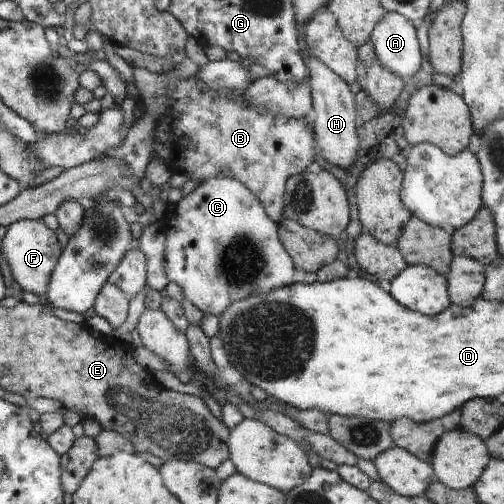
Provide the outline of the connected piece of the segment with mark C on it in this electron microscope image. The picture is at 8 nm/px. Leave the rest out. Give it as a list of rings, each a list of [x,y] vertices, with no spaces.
[[[218,177],[208,178],[187,196],[183,196],[169,211],[160,218],[160,232],[166,236],[166,260],[164,270],[168,280],[182,288],[183,298],[190,300],[203,314],[220,316],[232,302],[244,300],[250,294],[268,294],[274,288],[284,288],[295,284],[294,264],[278,234],[278,225],[274,224],[260,200],[238,180]]]

